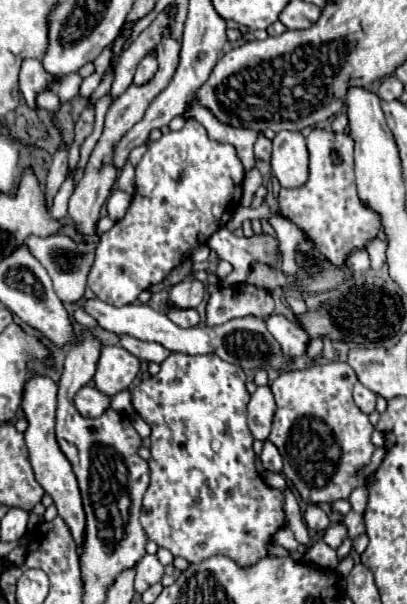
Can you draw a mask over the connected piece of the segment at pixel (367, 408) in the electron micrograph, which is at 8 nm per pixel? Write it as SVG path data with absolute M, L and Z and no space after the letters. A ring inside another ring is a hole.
M356 382L354 386L354 402L364 414L372 414L376 408L376 396L368 388L364 388L360 382Z

